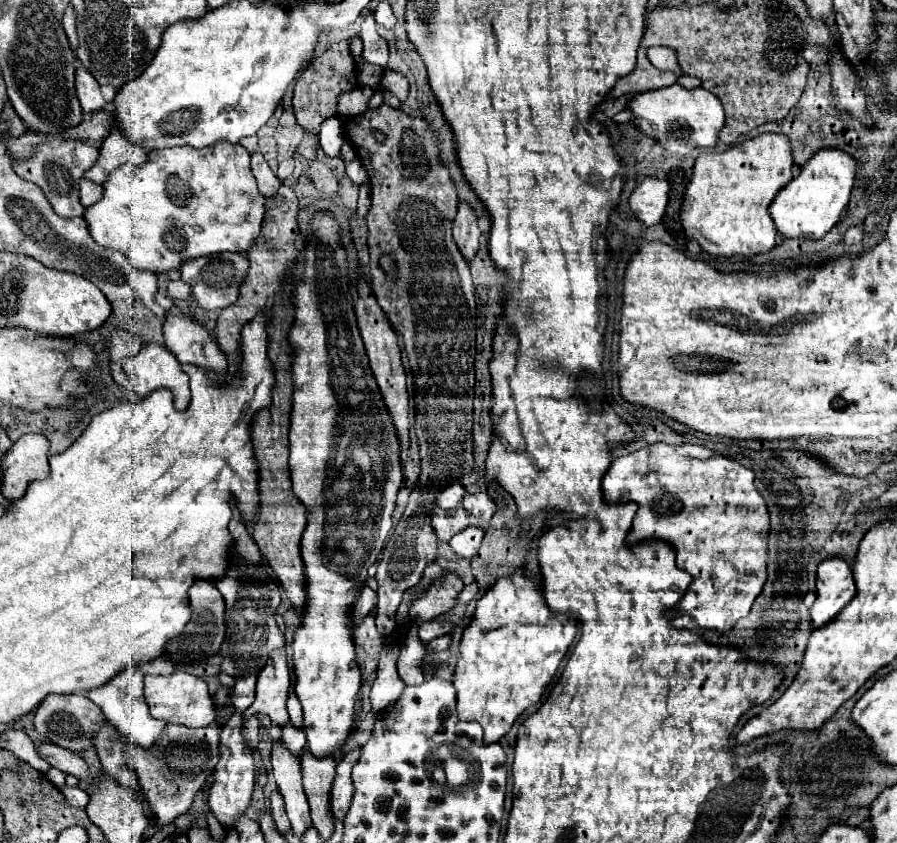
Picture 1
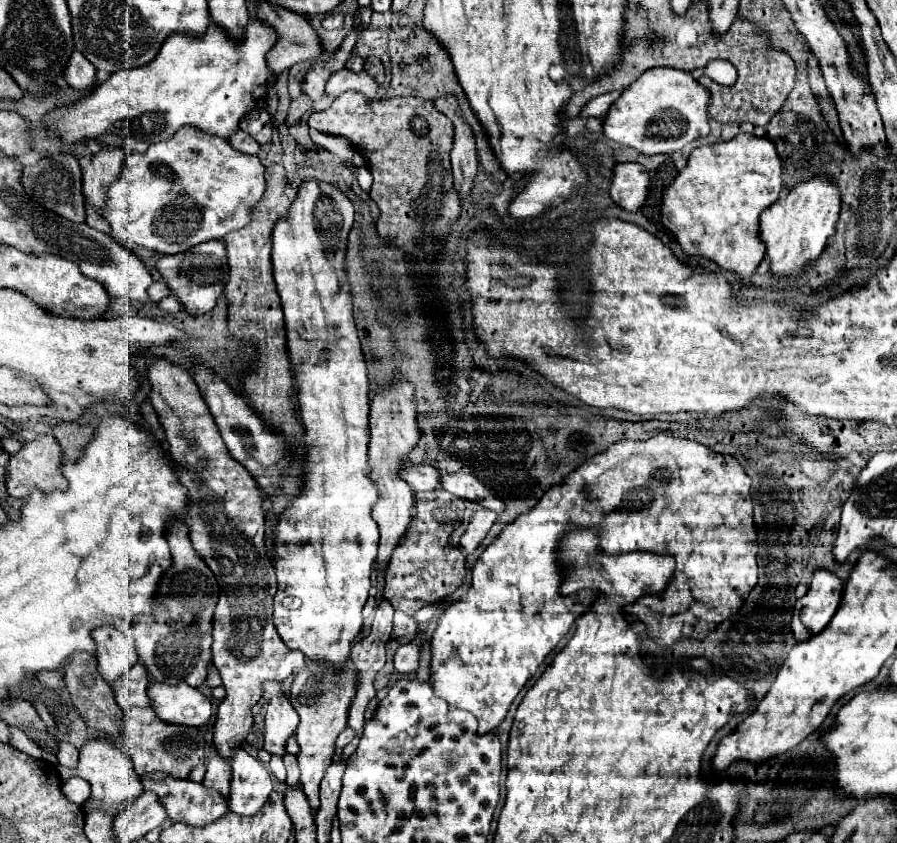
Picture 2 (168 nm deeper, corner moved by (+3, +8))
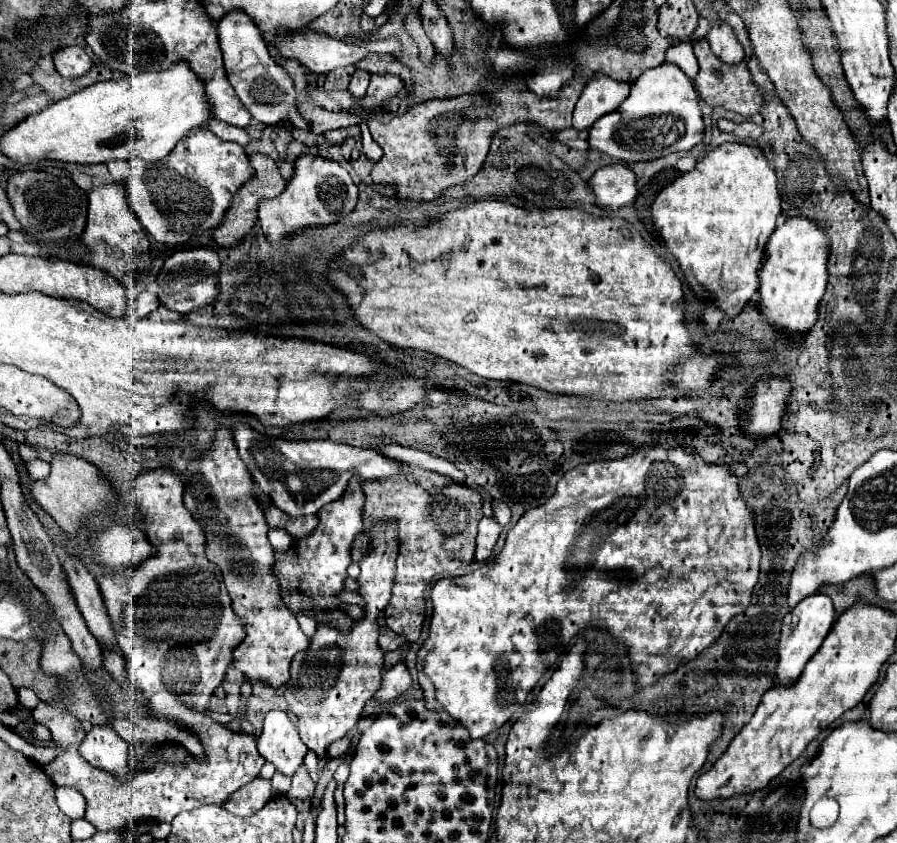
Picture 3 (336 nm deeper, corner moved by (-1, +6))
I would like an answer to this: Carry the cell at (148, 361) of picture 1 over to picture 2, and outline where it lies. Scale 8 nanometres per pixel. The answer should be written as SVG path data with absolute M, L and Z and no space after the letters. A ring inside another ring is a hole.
M155 359L149 363L149 379L153 385L151 403L155 411L159 413L159 421L165 429L167 443L169 443L169 455L173 457L173 463L177 465L177 477L181 485L185 485L187 489L187 505L185 505L183 521L189 527L193 547L205 559L209 569L215 573L219 589L221 589L219 603L215 607L215 617L213 617L213 647L211 649L213 649L213 663L221 673L227 695L223 703L219 705L213 743L219 755L231 761L233 745L243 745L247 733L253 727L251 707L263 697L263 683L287 679L291 673L303 667L305 657L301 651L287 649L287 645L281 641L271 621L273 593L277 589L277 581L273 577L273 567L265 555L265 509L263 509L263 499L261 499L255 479L241 463L237 463L229 455L219 435L219 429L211 417L211 411L205 399L201 397L197 383L193 381L189 373L185 373L181 367L175 367L173 363L165 359ZM241 539L253 539L253 547L229 547L231 541L241 541Z

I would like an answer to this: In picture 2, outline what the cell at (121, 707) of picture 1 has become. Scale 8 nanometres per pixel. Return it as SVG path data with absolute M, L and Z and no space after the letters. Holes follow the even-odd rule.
M113 625L95 627L91 637L95 641L95 657L99 663L99 673L109 685L113 685L117 677L138 662L133 643L129 643L123 631L119 631L117 627Z

